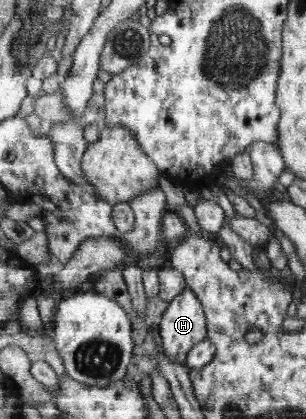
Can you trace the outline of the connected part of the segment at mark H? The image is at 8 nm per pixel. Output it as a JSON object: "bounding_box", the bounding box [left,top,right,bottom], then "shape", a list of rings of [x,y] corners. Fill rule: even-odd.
{"bounding_box":[159,285,208,365],"shape":[[[187,285],[182,292],[163,312],[159,328],[165,353],[186,365],[192,347],[208,337],[208,321],[195,291]]]}

